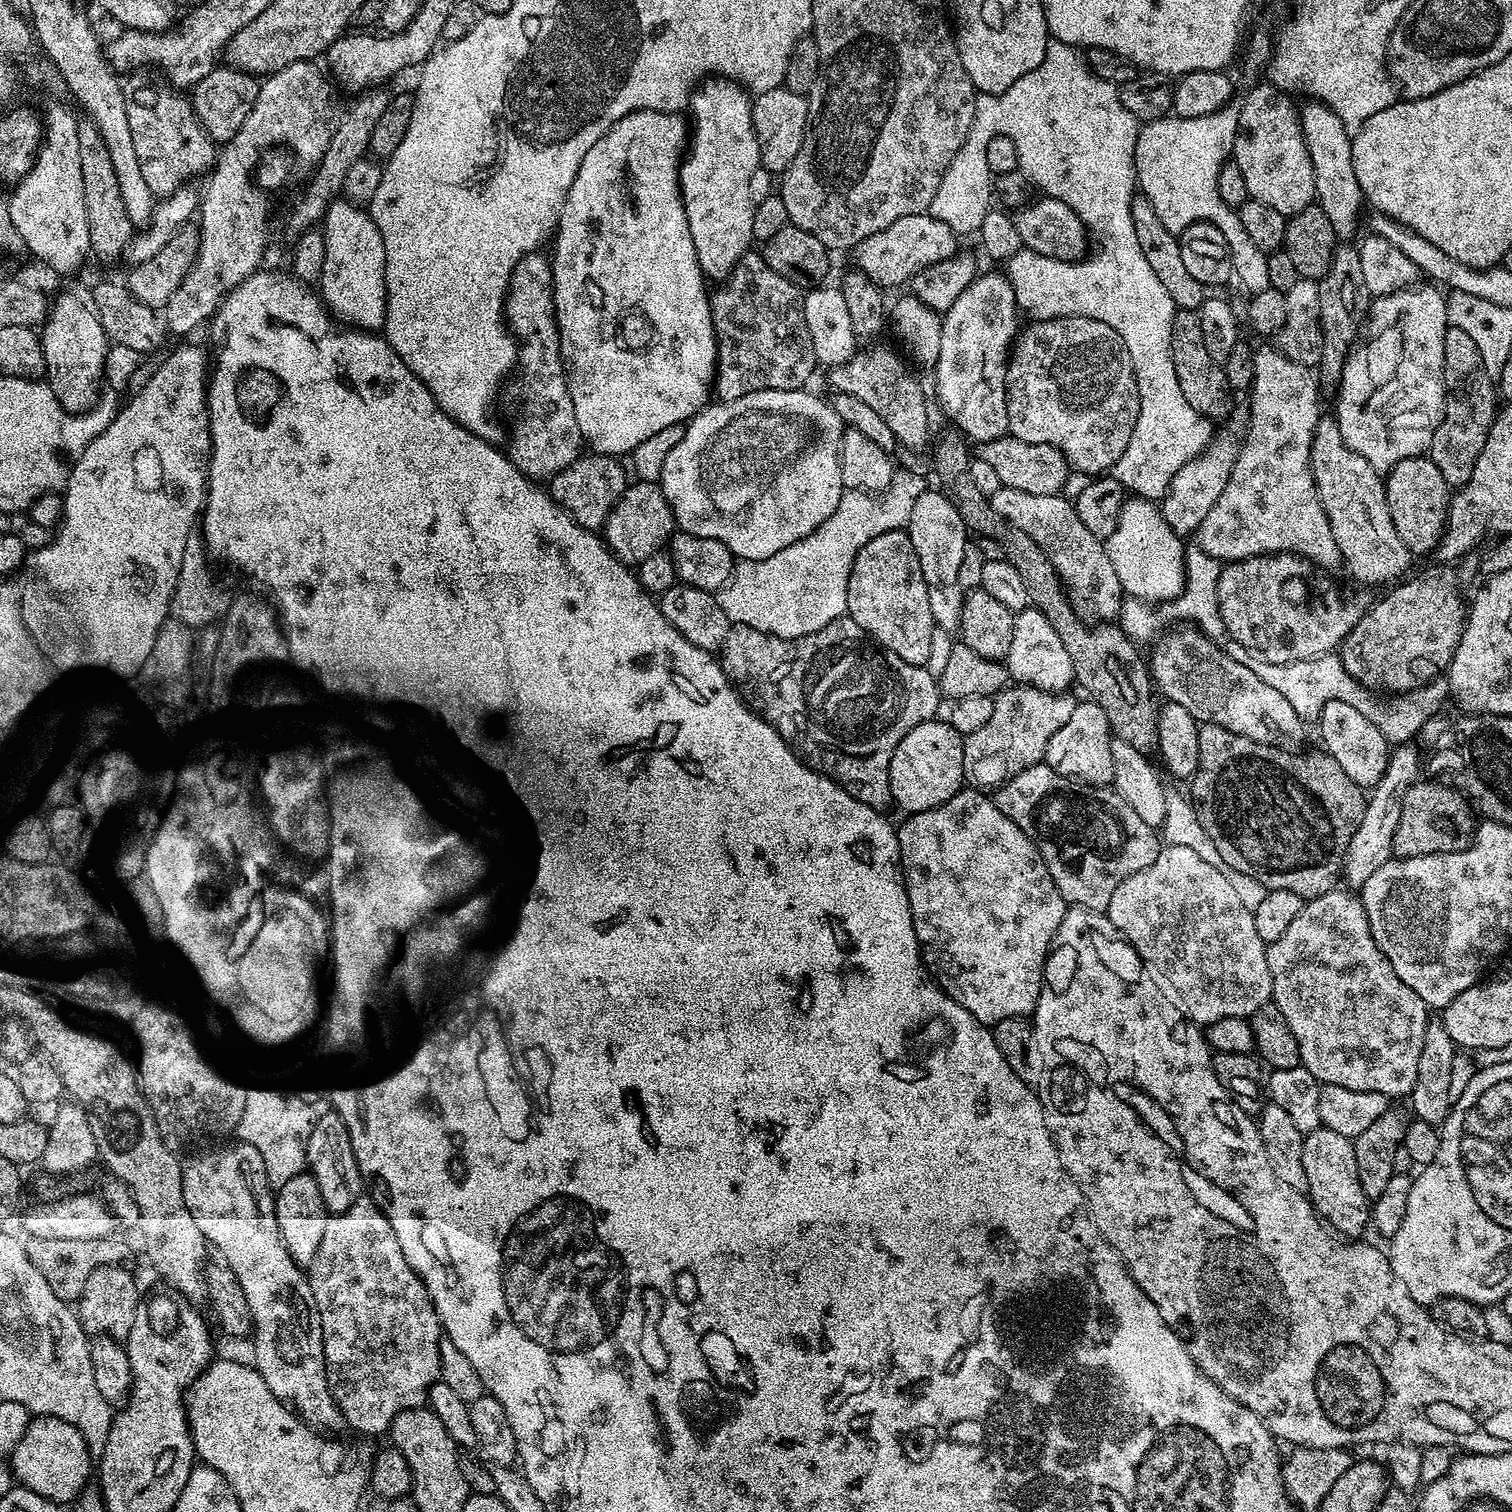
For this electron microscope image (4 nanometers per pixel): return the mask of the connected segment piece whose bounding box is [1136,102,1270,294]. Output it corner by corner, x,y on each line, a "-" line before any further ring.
1229,102
1222,110
1214,114
1206,114
1202,118
1182,118
1169,114
1162,120
1147,121
1141,127
1136,143
1136,182
1139,191
1154,206
1158,218
1162,218
1162,226
1166,230
1177,234
1186,230
1186,226
1197,224
1203,220
1207,224
1218,226
1222,234
1226,234
1226,242
1230,246
1232,255
1232,271
1235,279
1240,279
1240,284
1248,294
1266,290
1270,277
1266,271
1268,253
1258,250
1257,244
1250,239
1250,234
1242,227
1242,218
1239,211
1227,203
1219,193
1219,172
1225,163
1230,160
1236,146
1236,134
1240,130
1240,104

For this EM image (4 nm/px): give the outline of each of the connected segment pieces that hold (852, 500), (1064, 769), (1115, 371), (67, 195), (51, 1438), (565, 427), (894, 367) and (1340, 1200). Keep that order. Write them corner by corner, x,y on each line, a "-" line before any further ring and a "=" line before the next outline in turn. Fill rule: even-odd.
900,470
893,471
892,486
888,489
886,498
870,492
845,490
838,502
838,510
834,510
834,514
830,514
830,518
822,522
822,526
818,526
818,530
814,530
806,538
794,542
794,546
786,546
786,550
778,550
778,554
770,554
770,558
740,560
733,567
728,582
715,593
716,601
722,606
726,618
732,625
754,626
754,630
762,630
778,638
796,640
799,636
822,630
822,626
834,622
848,611
846,590
854,560
858,558
862,546
872,538
878,538
878,534
907,529
910,510
914,510
914,502
925,490
926,484
918,473
=
1091,700
1077,703
1070,719
1050,738
1047,744
1045,763
1064,777
1089,787
1107,787
1114,776
1112,742
1113,734
1105,711
=
1085,316
1036,320
1019,333
1008,357
1006,402
1011,435
1022,442
1054,446
1067,458
1069,469
1089,478
1111,473
1126,446
1130,446
1140,409
1134,366
1118,330
=
52,104
42,116
44,138
40,141
40,151
36,153
36,165
15,185
12,197
6,200
10,222
20,236
20,244
33,252
37,261
43,262
62,275
76,272
90,256
90,222
86,222
86,198
82,198
82,165
78,155
78,123
71,110
64,104
=
53,1416
29,1419
26,1434
18,1442
10,1457
10,1471
23,1487
42,1494
61,1506
71,1505
89,1487
88,1475
94,1472
94,1457
82,1434
70,1422
=
539,251
523,256
512,271
512,282
508,286
508,297
504,300
504,314
511,335
518,341
518,373
520,372
520,409
512,420
512,441
506,447
507,455
519,472
533,478
551,478
570,462
582,455
585,447
584,435
578,428
574,402
568,389
568,377
564,359
560,353
560,330
556,324
556,306
552,297
552,261
=
872,348
869,352
860,350
844,365
833,367
828,373
828,380
836,392
862,398
862,402
872,407
885,420
886,426
894,430
897,441
903,447
905,444
908,448
920,448
929,443
928,400
924,397
924,388
900,361
898,353
888,348
=
1323,1126
1307,1133
1302,1142
1302,1170
1306,1170
1306,1195
1325,1225
1344,1238
1363,1237
1364,1227
1370,1224
1370,1202
1362,1194
1362,1182
1358,1182
1353,1137

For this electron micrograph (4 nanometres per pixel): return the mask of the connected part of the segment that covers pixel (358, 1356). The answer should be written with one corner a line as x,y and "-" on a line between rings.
367,1198
357,1200
350,1210
329,1219
326,1234
322,1234
322,1246
310,1265
310,1279
314,1302
322,1318
328,1381
345,1425
364,1434
387,1433
392,1419
402,1414
402,1410
425,1407
428,1391
441,1379
442,1325
428,1287
404,1257
391,1220

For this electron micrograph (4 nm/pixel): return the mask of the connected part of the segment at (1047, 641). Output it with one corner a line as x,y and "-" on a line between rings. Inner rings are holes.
1031,606
1015,613
1015,618
1014,642
1010,642
1010,654
1006,661
1009,677
1016,684
1029,684
1032,688
1047,692
1067,693
1076,678
1074,662
1070,658
1070,650
1062,646
1062,638
1054,634
1050,618

